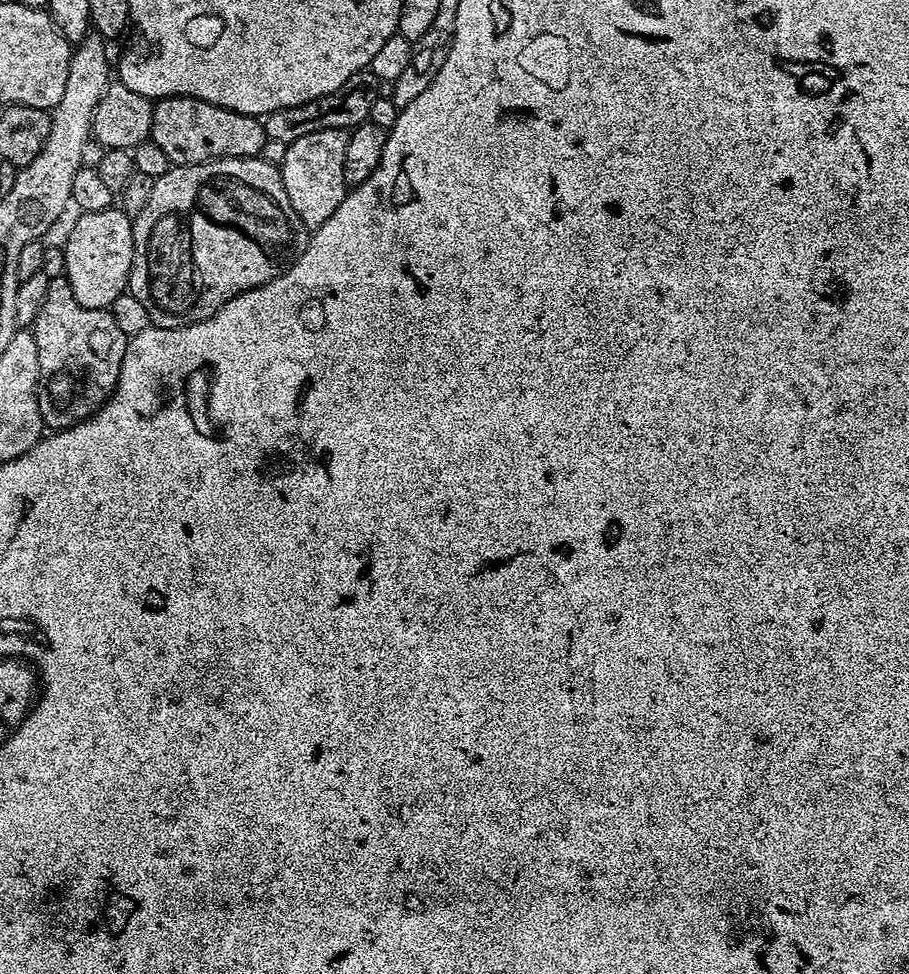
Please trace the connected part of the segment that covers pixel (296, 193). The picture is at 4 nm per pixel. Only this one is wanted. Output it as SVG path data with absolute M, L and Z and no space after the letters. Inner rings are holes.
M318 130L314 134L306 134L306 138L298 138L298 142L288 145L285 160L278 165L280 170L280 180L284 184L287 196L290 197L290 206L294 206L294 214L302 218L302 222L309 230L315 230L342 206L346 195L346 185L344 183L344 171L342 162L346 162L346 142L348 132L345 130Z

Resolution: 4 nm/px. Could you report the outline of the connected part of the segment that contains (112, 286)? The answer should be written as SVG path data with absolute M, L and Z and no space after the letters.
M97 207L94 212L81 211L78 218L72 224L72 229L68 232L68 241L62 244L64 250L64 271L63 275L67 276L70 286L74 290L74 298L78 298L78 302L82 302L82 306L87 308L108 308L114 302L114 298L118 298L118 294L122 294L128 287L128 275L132 269L132 220L119 207L104 208Z

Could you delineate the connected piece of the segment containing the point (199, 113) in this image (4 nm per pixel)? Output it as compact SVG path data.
M165 96L155 101L154 122L150 139L166 153L166 158L174 166L182 164L205 164L208 160L243 160L261 155L263 144L268 141L264 125L255 116L238 114L229 108L211 104L205 100L196 100L193 96Z

